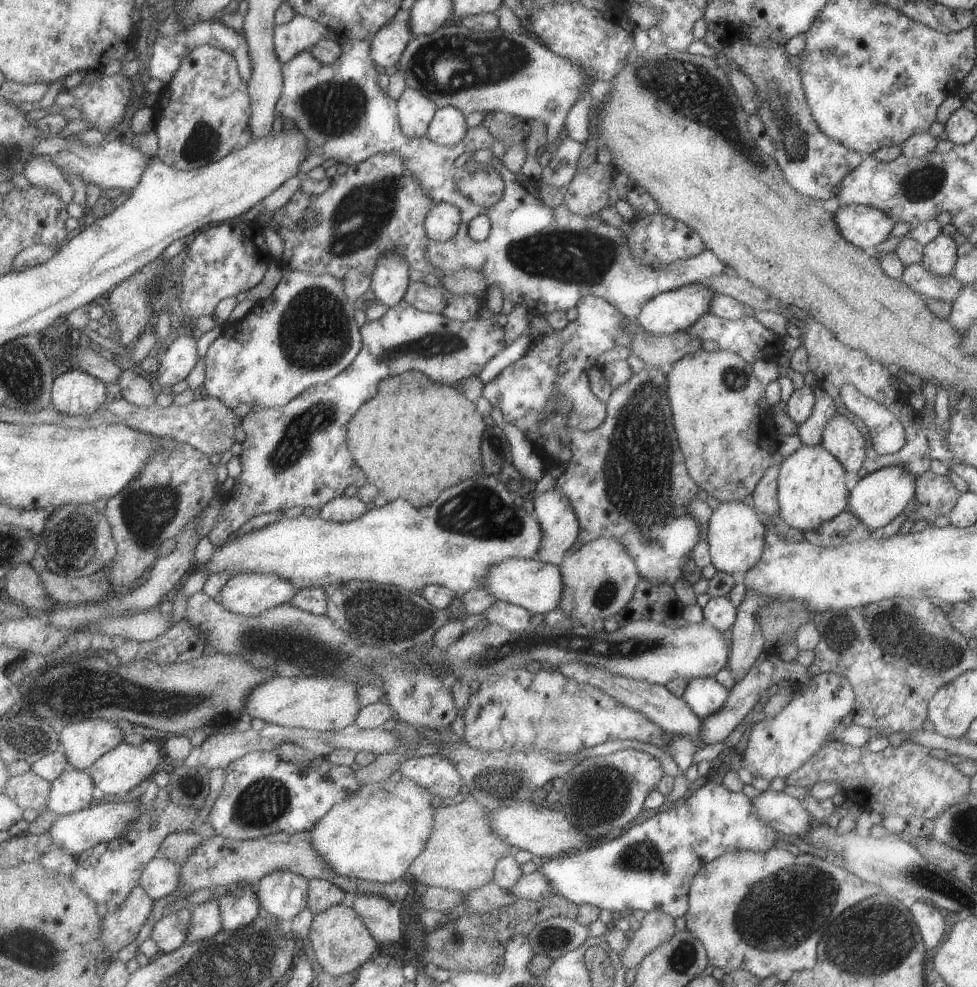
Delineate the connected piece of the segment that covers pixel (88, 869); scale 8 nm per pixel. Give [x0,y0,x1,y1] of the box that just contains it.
[71,780,199,913]

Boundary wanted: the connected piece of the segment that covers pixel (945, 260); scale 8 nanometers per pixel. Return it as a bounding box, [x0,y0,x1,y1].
[923,233,957,276]

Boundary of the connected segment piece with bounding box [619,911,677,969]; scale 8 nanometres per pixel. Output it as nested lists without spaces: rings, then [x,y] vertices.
[[[664,912],[647,913],[634,938],[629,940],[629,946],[619,954],[621,964],[625,968],[636,969],[650,952],[668,943],[676,932],[675,920]]]

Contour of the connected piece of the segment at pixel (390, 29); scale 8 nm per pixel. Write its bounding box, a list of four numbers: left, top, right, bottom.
[372,8,414,68]

